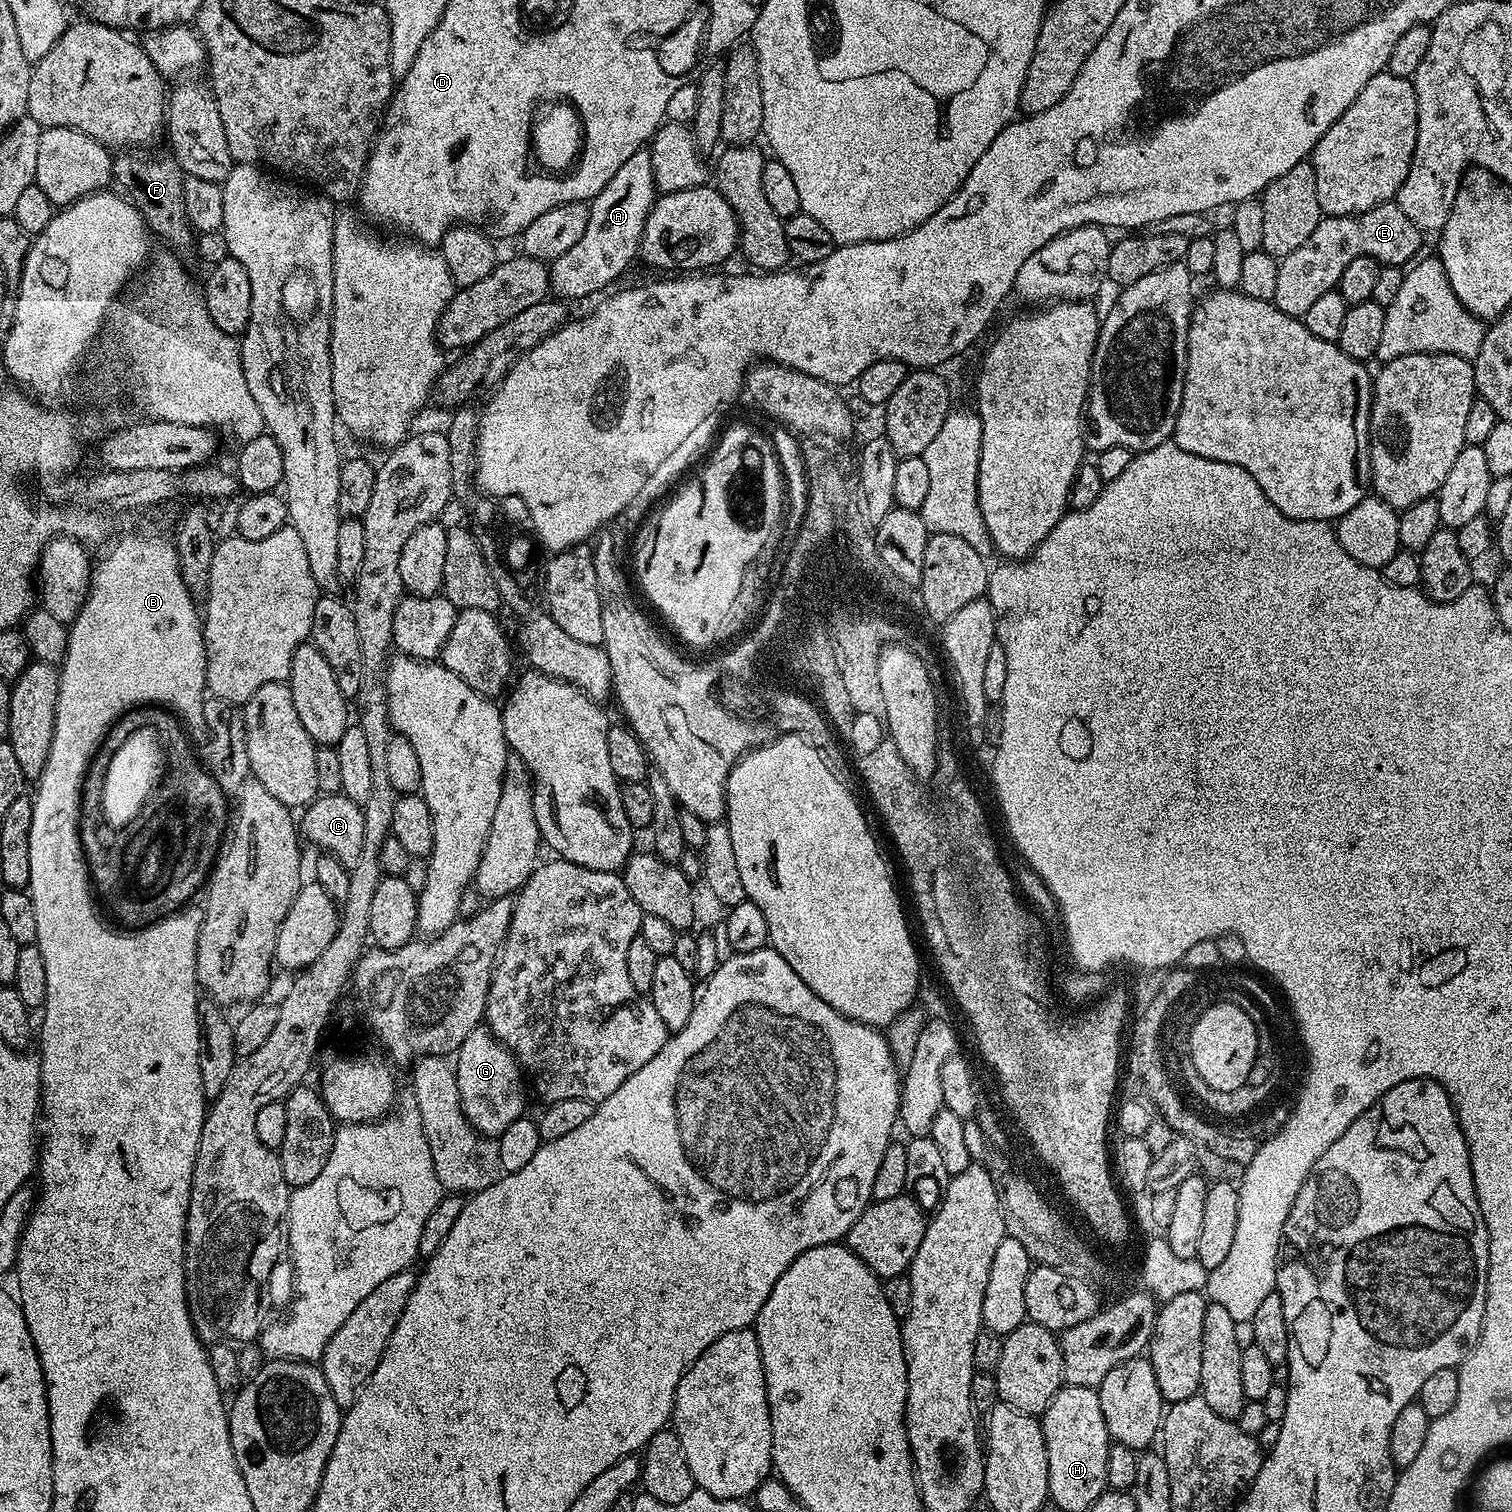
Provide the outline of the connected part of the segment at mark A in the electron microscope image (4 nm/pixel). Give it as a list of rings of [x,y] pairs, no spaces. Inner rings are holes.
[[[643,147],[630,154],[628,161],[618,169],[618,174],[614,174],[614,178],[610,178],[610,182],[606,182],[603,190],[588,204],[590,222],[586,222],[586,234],[582,234],[577,244],[566,250],[562,258],[551,261],[548,269],[551,295],[573,302],[611,289],[611,284],[631,266],[632,259],[637,259],[642,230],[657,195],[650,154],[648,148]]]

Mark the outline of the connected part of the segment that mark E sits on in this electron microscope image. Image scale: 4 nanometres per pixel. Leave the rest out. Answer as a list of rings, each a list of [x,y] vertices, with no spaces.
[[[1394,202],[1380,204],[1377,207],[1380,212],[1375,212],[1371,208],[1356,216],[1324,216],[1318,222],[1318,226],[1314,226],[1316,236],[1310,234],[1310,238],[1306,238],[1306,242],[1302,242],[1302,246],[1298,246],[1294,254],[1280,260],[1278,282],[1274,286],[1272,303],[1278,310],[1282,310],[1282,314],[1303,318],[1306,310],[1310,310],[1310,306],[1317,298],[1322,298],[1322,294],[1333,291],[1339,285],[1342,270],[1346,270],[1346,266],[1354,262],[1354,258],[1369,256],[1384,266],[1404,266],[1417,259],[1416,251],[1419,250],[1420,240],[1422,240],[1418,226],[1414,226],[1414,222],[1410,222],[1410,218],[1406,218],[1406,214],[1402,214],[1402,210]]]

